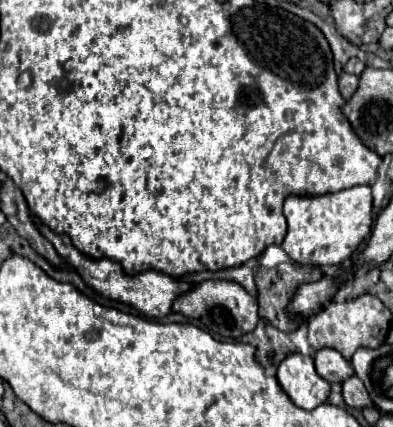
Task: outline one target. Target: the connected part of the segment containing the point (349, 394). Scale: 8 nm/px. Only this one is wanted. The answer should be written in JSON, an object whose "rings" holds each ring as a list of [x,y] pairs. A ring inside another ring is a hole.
{"rings":[[[352,376],[342,384],[342,396],[344,396],[346,404],[352,408],[362,410],[366,406],[372,406],[372,400],[370,400],[370,396],[368,396],[368,392],[358,376]]]}

